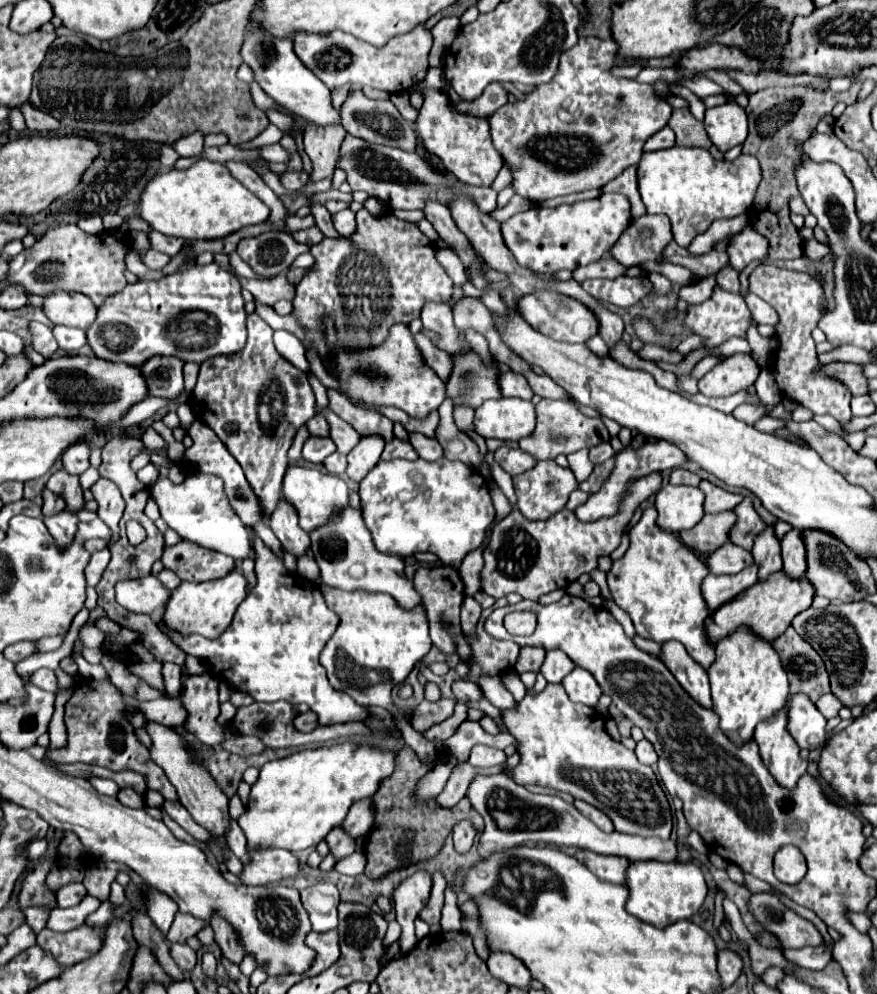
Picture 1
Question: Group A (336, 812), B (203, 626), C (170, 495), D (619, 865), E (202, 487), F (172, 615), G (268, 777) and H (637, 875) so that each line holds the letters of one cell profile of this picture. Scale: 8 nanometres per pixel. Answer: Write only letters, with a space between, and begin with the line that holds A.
A G
B F
C E
D
H

